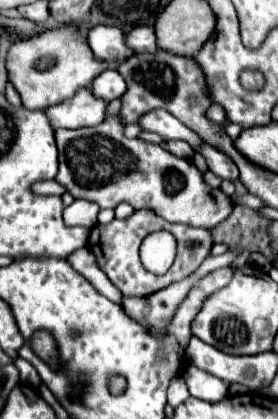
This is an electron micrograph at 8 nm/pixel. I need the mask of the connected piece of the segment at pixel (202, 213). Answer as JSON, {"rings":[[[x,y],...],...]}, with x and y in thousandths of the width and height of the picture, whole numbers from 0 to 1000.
{"rings":[[[414,272],[335,305],[198,310],[212,353],[212,415],[198,430],[263,473],[349,482],[363,496],[414,496],[457,482],[486,501],[558,501],[601,530],[723,544],[773,544],[831,516],[838,477],[788,449],[752,449],[687,382],[637,377],[572,344],[457,329],[442,305],[442,291]]]}

